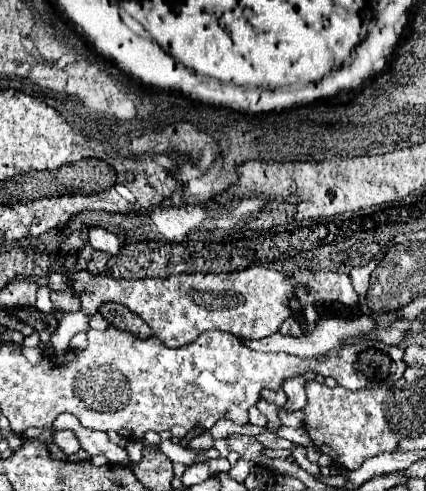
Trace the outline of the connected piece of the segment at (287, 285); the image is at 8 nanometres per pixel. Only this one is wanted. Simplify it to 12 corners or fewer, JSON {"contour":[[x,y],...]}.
{"contour":[[262,266],[144,280],[80,274],[80,310],[57,355],[106,302],[126,304],[170,348],[210,328],[280,330],[298,286]]}

